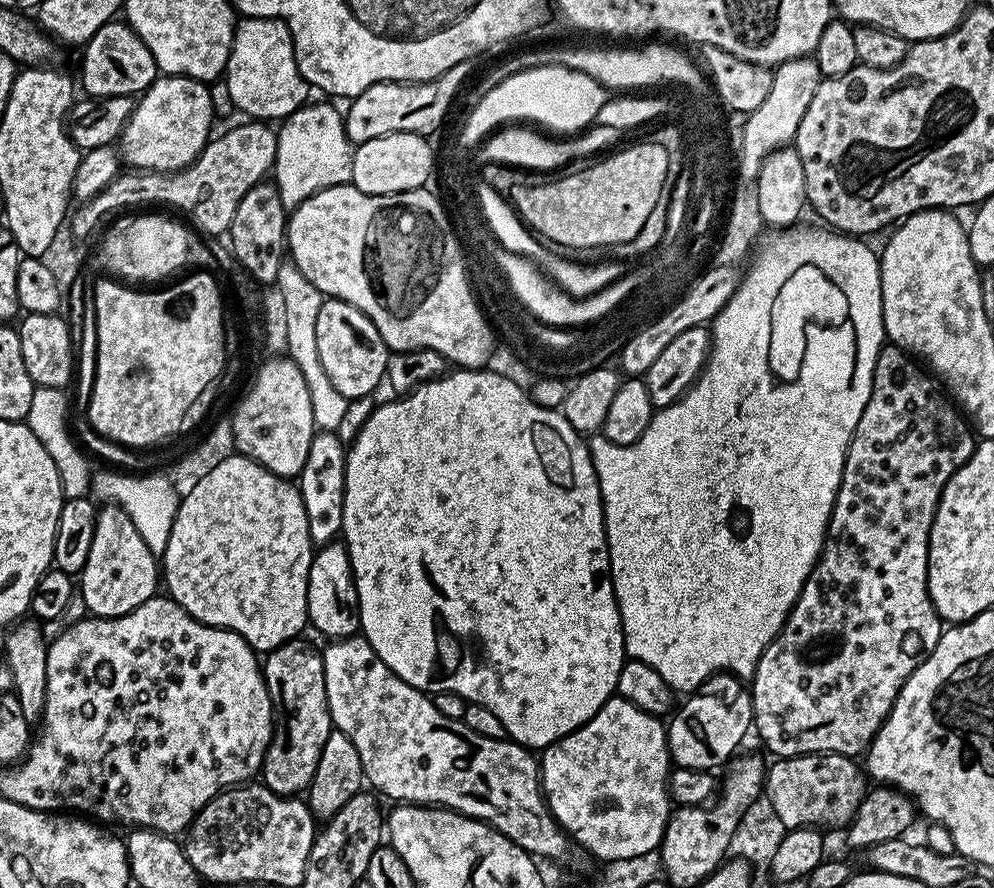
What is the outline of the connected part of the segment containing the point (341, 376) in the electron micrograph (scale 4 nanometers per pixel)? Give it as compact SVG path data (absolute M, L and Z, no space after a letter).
M335 298L325 299L322 310L318 310L318 358L322 358L322 366L326 369L326 375L334 386L349 401L360 396L372 396L376 391L378 382L384 377L384 371L388 365L390 349L382 342L374 322L362 310L350 306L350 302Z

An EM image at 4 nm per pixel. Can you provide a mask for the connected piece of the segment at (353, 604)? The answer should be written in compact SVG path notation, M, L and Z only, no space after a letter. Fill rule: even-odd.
M333 542L315 549L306 586L306 602L308 603L308 624L316 627L329 641L341 640L343 636L354 636L360 632L360 614L356 582L352 578L352 559L344 549L343 543Z

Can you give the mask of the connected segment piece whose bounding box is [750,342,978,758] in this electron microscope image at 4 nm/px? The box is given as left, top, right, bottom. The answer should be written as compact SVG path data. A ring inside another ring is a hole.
M885 343L878 354L878 362L874 366L874 382L870 390L870 402L866 402L866 410L862 414L862 418L858 418L858 426L854 430L852 441L848 447L846 462L842 470L842 482L826 530L824 549L821 550L820 557L816 560L810 578L806 578L806 586L802 586L802 590L798 594L798 602L790 610L782 630L772 639L770 646L766 646L756 667L756 672L750 677L754 732L760 735L761 742L773 752L771 754L773 757L787 758L833 752L856 758L859 757L859 752L860 755L867 753L882 722L890 714L906 678L910 678L910 674L914 674L914 670L918 670L918 666L930 655L934 646L938 646L942 621L934 610L934 602L928 593L930 526L934 522L934 514L938 510L938 502L946 482L950 482L953 474L966 463L978 443L969 421L961 415L957 405L946 396L944 400L943 395L945 396L945 393L938 387L937 381L913 357L901 352L895 344Z

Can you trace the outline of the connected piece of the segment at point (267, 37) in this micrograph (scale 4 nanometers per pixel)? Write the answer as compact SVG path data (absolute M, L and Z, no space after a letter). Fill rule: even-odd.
M245 16L237 23L234 42L228 59L226 83L230 90L233 109L245 112L245 117L256 122L283 122L301 107L309 103L310 85L298 70L298 62L292 45L292 35L286 21L274 16Z

